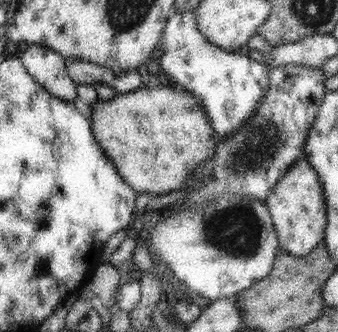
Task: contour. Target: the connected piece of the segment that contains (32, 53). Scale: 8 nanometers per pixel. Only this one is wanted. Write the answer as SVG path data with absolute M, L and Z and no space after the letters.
M30 44L23 48L20 56L27 73L56 98L62 98L80 106L76 97L76 82L68 76L67 68L70 60L51 48Z

